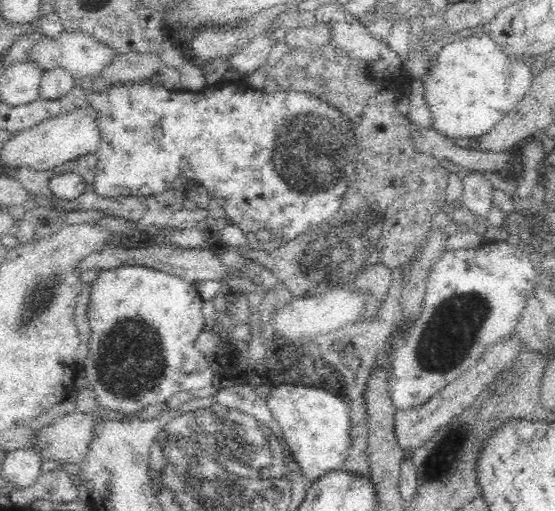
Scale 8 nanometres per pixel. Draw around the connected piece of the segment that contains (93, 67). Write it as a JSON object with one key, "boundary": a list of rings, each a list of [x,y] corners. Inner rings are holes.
{"boundary":[[[64,31],[58,38],[42,37],[32,46],[29,59],[43,70],[50,68],[65,68],[78,81],[90,76],[100,76],[100,72],[117,55],[115,50],[98,42],[93,36],[83,32]]]}

